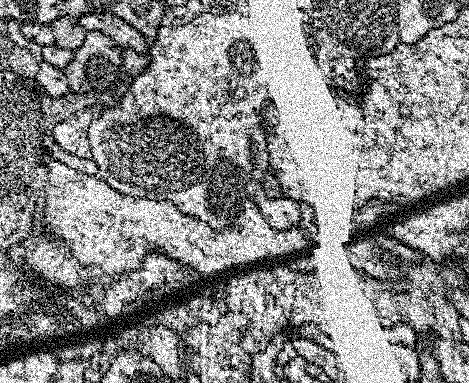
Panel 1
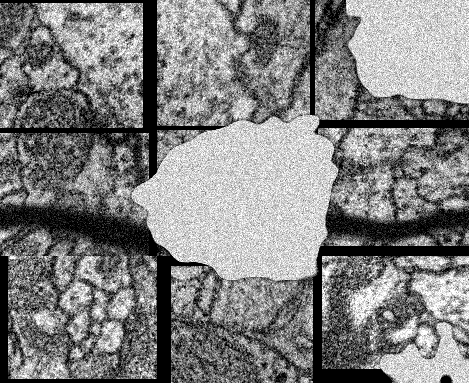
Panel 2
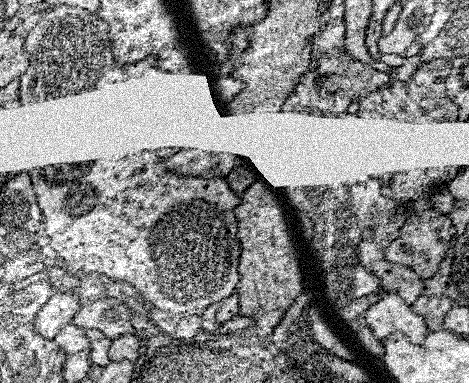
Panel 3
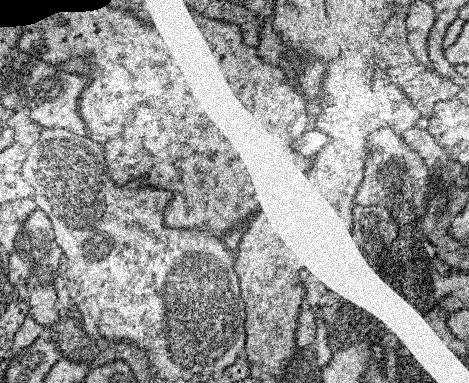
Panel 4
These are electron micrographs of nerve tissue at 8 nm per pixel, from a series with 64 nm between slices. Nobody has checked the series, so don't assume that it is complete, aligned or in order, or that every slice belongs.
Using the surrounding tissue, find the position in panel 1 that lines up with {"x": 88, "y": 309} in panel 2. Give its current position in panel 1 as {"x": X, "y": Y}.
{"x": 52, "y": 42}

